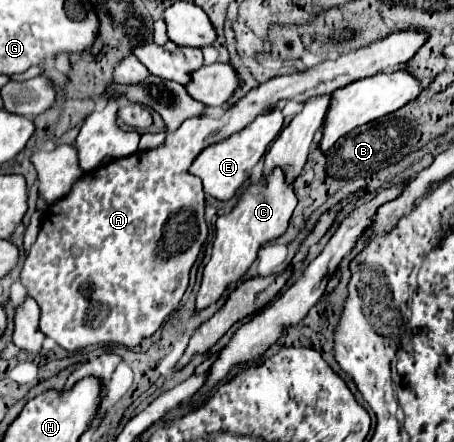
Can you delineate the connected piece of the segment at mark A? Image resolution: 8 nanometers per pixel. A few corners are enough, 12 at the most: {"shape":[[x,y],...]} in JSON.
{"shape":[[400,30],[78,178],[20,272],[70,352],[134,348],[208,236],[202,148],[404,64]]}

